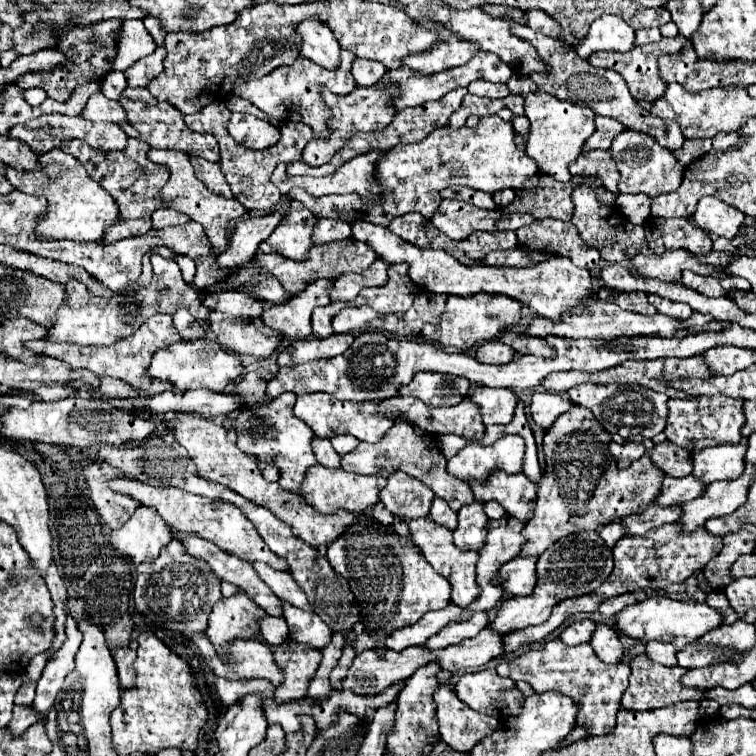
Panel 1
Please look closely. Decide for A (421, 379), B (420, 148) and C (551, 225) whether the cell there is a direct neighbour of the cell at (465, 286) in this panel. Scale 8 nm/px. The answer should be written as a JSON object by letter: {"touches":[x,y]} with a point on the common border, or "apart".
{"A":"apart","B":{"touches":[369,221]},"C":{"touches":[574,262]}}

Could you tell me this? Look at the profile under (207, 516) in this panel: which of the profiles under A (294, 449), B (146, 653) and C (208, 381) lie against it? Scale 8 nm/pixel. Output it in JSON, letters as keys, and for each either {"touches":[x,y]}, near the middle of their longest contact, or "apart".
{"A":"apart","B":"apart","C":"apart"}

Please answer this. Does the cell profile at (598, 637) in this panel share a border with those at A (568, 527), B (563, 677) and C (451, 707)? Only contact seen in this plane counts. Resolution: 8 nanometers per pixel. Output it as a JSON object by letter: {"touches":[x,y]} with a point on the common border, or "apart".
{"A":"apart","B":{"touches":[599,657]},"C":"apart"}

